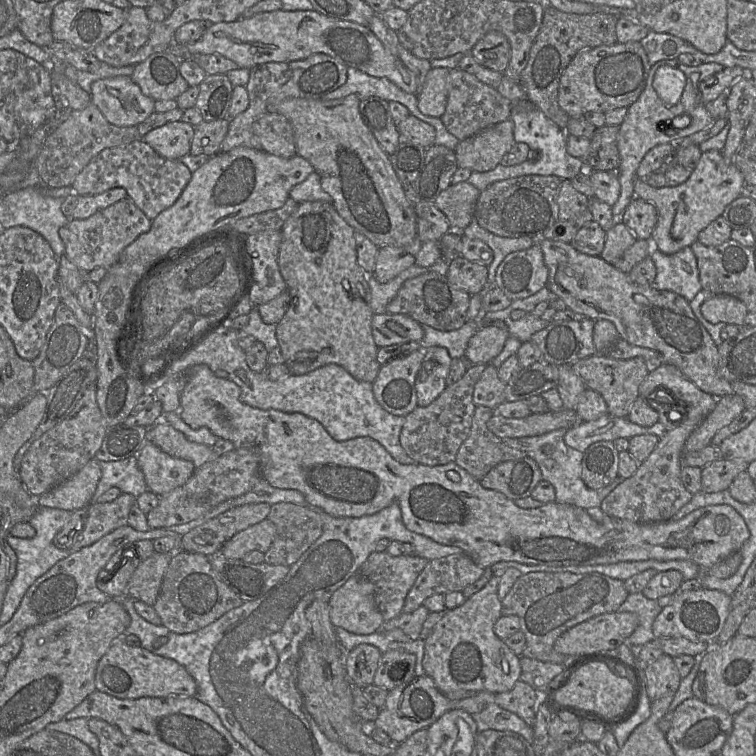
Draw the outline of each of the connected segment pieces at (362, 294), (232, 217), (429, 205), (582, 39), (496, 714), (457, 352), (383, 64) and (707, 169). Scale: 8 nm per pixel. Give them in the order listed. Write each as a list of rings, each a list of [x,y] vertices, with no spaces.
[[[322,201],[299,203],[297,209],[285,221],[281,229],[282,241],[279,249],[278,266],[287,285],[287,292],[290,294],[291,301],[285,315],[276,324],[276,336],[290,374],[303,375],[328,364],[337,364],[347,370],[355,379],[373,383],[379,373],[382,365],[377,360],[379,347],[376,345],[372,335],[372,317],[374,313],[370,307],[371,292],[368,284],[368,273],[357,263],[354,232],[354,229],[337,213],[332,204]]]
[[[247,147],[220,152],[192,173],[177,201],[152,220],[148,232],[124,249],[119,262],[153,259],[211,231],[230,227],[241,218],[279,209],[290,197],[292,188],[313,172],[313,166],[299,155],[283,158]]]
[[[419,200],[414,204],[417,218],[417,237],[422,241],[439,241],[451,230],[446,216],[434,202]]]
[[[547,6],[539,32],[530,48],[527,65],[520,76],[520,86],[525,92],[526,99],[540,109],[546,117],[561,129],[565,130],[570,116],[558,104],[558,88],[560,77],[573,57],[582,49],[617,43],[616,23],[618,17],[612,14],[575,14],[565,13],[555,7]]]
[[[488,704],[481,712],[471,715],[477,724],[478,733],[488,729],[513,731],[521,734],[532,744],[533,727],[517,714],[505,710],[497,704]]]
[[[468,320],[461,328],[452,331],[441,331],[429,325],[422,325],[424,336],[419,344],[422,349],[442,346],[448,350],[452,359],[463,358],[469,340],[484,325],[492,324],[484,324],[478,320]]]
[[[315,10],[261,12],[233,22],[212,24],[196,42],[186,46],[192,57],[202,54],[220,54],[240,68],[252,68],[267,62],[302,60],[312,54],[324,53],[374,77],[384,77],[403,91],[417,92],[417,79],[404,63],[388,50],[368,28],[356,22],[325,16]]]
[[[718,150],[703,152],[689,178],[677,186],[656,188],[636,179],[634,196],[653,204],[657,210],[657,222],[650,238],[652,247],[669,255],[690,246],[697,241],[699,233],[741,195],[744,184],[740,170],[733,163],[726,162]]]

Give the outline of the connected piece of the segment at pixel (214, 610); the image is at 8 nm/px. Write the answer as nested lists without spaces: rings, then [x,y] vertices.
[[[177,550],[171,556],[161,590],[152,606],[164,627],[176,634],[187,634],[211,624],[242,603],[243,600],[215,575],[208,556]]]

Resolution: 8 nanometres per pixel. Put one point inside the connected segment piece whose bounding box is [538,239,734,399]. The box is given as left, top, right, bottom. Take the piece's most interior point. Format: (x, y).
(660, 320)

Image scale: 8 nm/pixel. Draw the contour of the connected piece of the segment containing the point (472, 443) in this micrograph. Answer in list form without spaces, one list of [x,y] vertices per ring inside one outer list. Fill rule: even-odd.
[[[476,406],[471,430],[461,444],[455,463],[477,480],[481,480],[493,467],[501,462],[526,456],[521,451],[503,443],[487,427],[494,410],[486,406]]]

